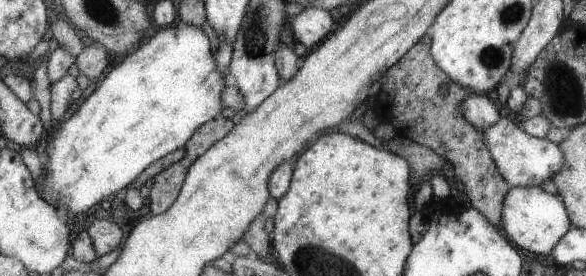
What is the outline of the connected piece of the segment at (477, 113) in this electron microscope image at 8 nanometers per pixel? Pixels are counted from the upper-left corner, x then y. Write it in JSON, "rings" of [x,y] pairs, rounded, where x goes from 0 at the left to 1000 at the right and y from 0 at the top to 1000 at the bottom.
{"rings":[[[804,341],[785,380],[788,420],[823,475],[845,453],[858,420],[841,366],[829,341]]]}

